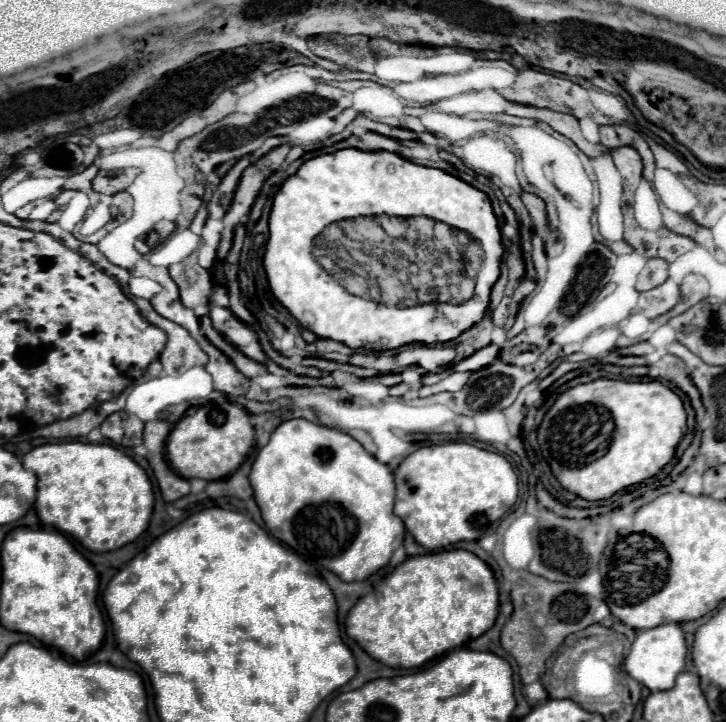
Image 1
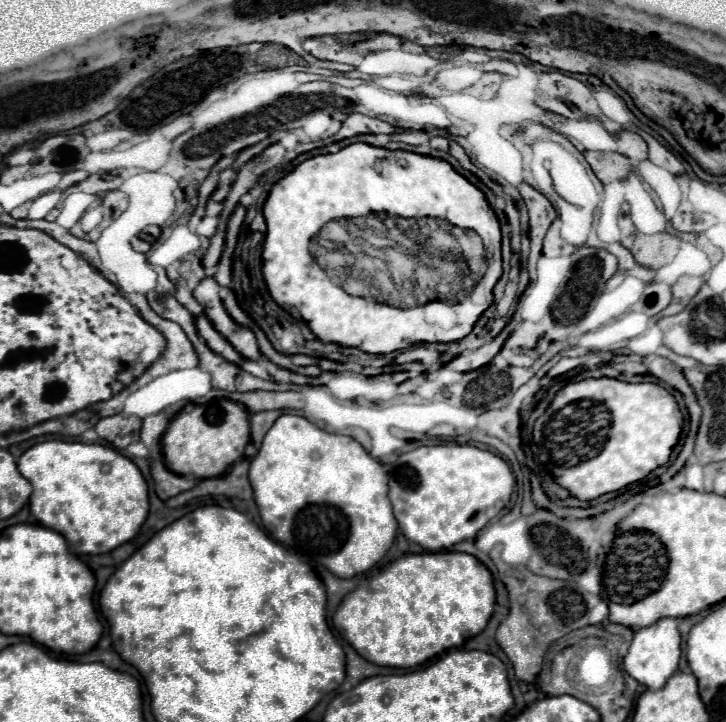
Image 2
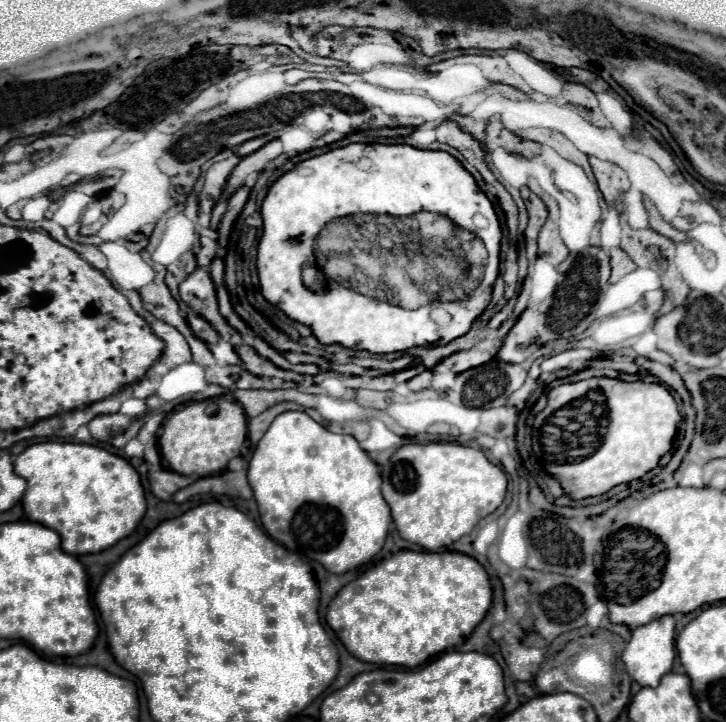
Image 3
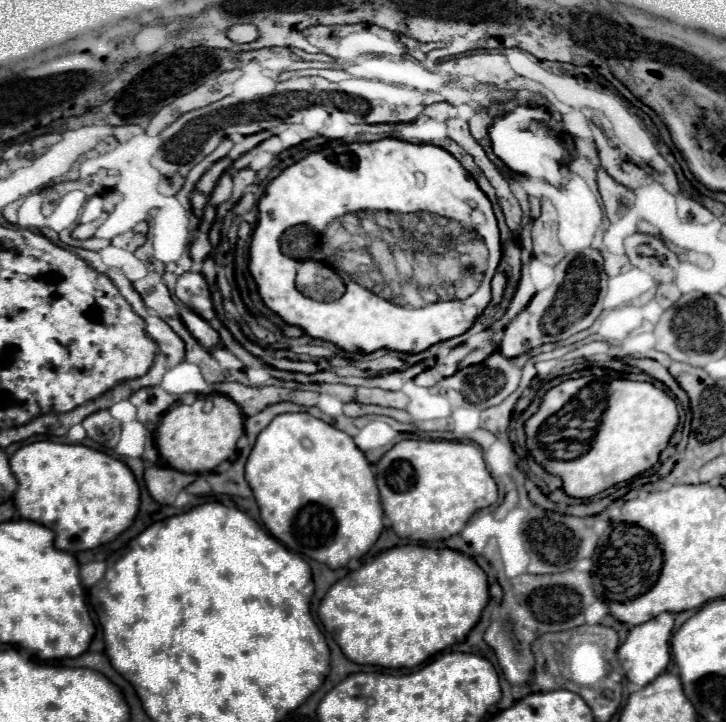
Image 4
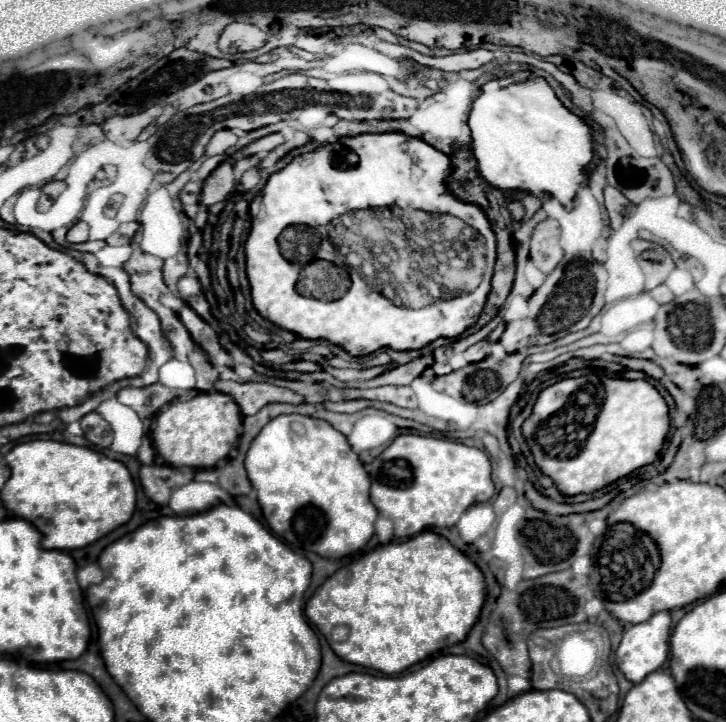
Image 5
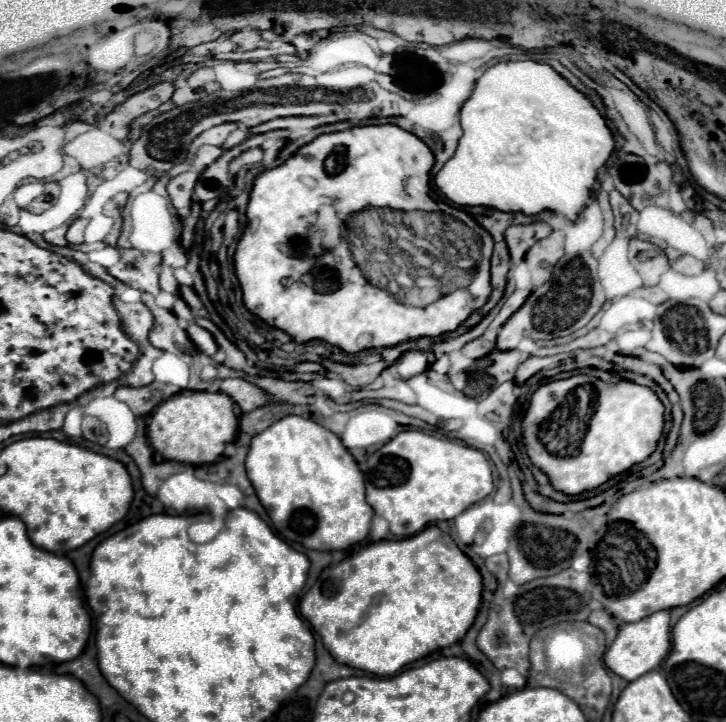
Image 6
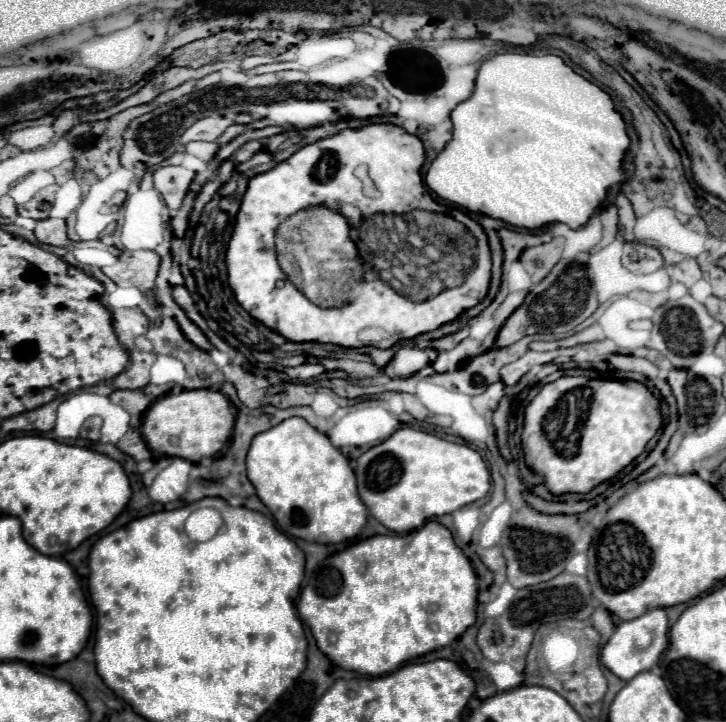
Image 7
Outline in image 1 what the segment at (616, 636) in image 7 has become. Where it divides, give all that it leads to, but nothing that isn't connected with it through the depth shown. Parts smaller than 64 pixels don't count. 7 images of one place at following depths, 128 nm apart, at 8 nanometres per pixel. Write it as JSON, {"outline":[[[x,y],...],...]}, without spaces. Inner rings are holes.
{"outline":[[[660,624],[656,628],[650,630],[640,630],[630,654],[624,660],[624,670],[638,680],[640,684],[644,684],[646,688],[654,690],[668,690],[672,688],[676,676],[684,670],[684,662],[686,662],[686,642],[684,642],[684,632],[680,630],[680,624]]]}

